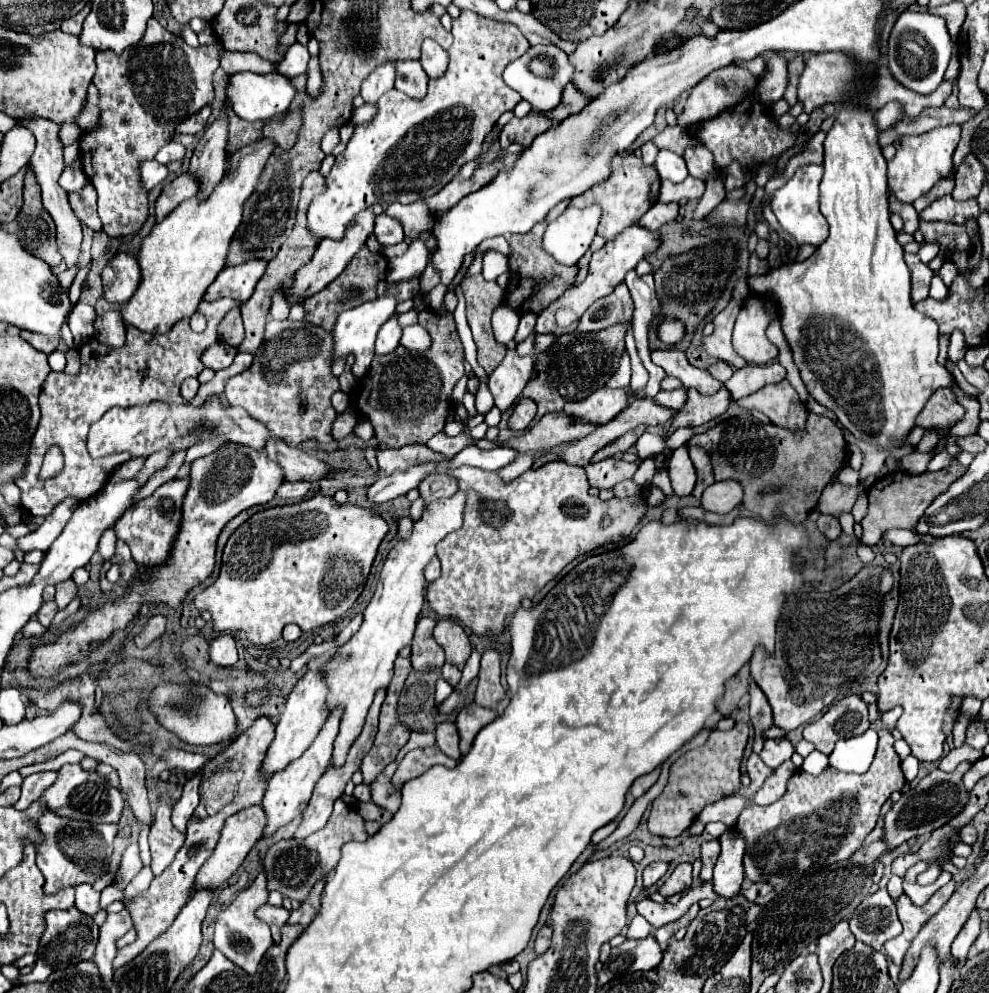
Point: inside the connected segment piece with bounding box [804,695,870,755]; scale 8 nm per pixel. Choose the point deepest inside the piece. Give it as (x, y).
(849, 716)

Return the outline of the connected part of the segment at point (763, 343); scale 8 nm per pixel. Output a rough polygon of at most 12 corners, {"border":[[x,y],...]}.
{"border":[[750,295],[736,319],[732,345],[764,365],[778,349],[766,337],[764,297]]}

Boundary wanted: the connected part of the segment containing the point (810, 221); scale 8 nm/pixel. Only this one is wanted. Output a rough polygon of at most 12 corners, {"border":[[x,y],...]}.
{"border":[[802,165],[772,197],[780,225],[800,243],[820,245],[822,165]]}

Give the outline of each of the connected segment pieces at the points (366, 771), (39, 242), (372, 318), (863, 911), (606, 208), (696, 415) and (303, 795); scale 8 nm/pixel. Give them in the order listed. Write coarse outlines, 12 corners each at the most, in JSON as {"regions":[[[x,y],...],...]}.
{"regions":[[[396,659],[394,679],[380,711],[380,729],[362,761],[370,783],[408,743],[410,729],[398,721],[398,695],[412,671]],[[32,165],[24,179],[24,207],[10,223],[22,245],[58,267],[56,225],[42,207]],[[420,277],[386,283],[384,295],[342,311],[332,329],[336,359],[354,355],[362,379],[378,329],[412,299]],[[886,889],[850,917],[856,941],[880,951],[902,931]],[[622,153],[610,177],[570,205],[600,203],[598,233],[610,241],[656,203],[660,177]],[[726,387],[704,397],[688,389],[664,437],[680,427],[700,427],[730,405]],[[340,711],[262,799],[264,837],[298,817],[330,765]]]}

